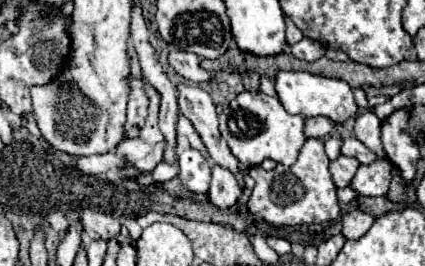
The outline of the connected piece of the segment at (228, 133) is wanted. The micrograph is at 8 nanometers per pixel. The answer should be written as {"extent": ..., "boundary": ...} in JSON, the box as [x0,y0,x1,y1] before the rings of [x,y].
{"extent":[218,93,304,169],"boundary":[[[238,93],[228,107],[218,115],[220,133],[226,139],[232,153],[240,159],[242,169],[258,167],[264,159],[272,159],[280,165],[290,167],[296,161],[300,147],[304,145],[304,117],[290,115],[280,99],[268,97],[264,93]]]}

